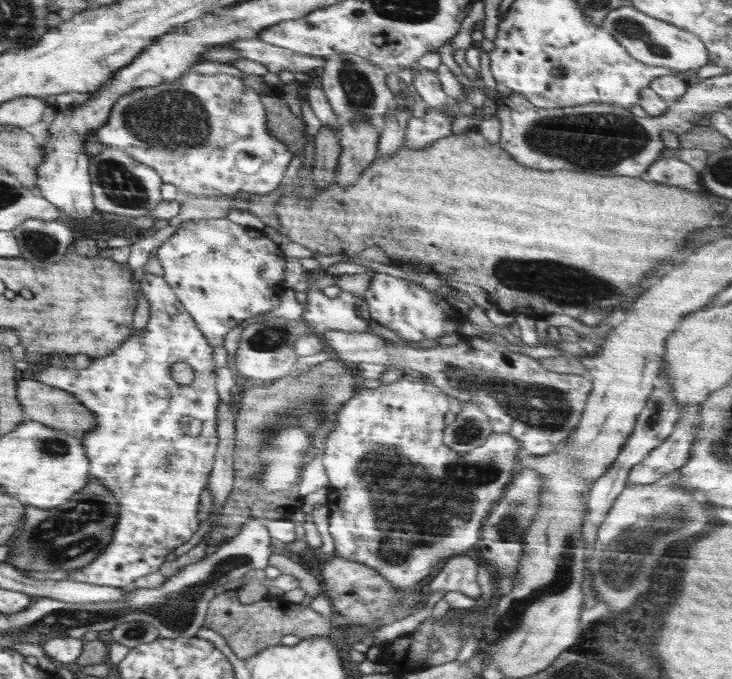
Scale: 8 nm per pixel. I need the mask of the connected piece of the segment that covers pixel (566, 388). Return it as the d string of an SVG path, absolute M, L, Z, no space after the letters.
M369 328L365 332L342 332L328 330L322 334L327 341L328 350L333 353L333 358L348 364L362 365L382 364L393 367L409 368L420 372L429 378L443 394L452 400L458 400L460 405L464 402L476 402L480 409L490 417L492 433L508 433L518 439L520 450L527 455L542 456L553 453L566 438L571 436L581 419L581 413L587 405L589 393L593 388L593 381L589 381L578 374L564 374L546 370L540 365L538 359L530 358L524 354L511 352L509 348L502 350L502 364L496 358L498 352L484 352L474 350L470 344L456 344L456 346L432 346L429 349L420 349L412 346L414 342L404 339L404 344L391 344L384 338L372 334Z

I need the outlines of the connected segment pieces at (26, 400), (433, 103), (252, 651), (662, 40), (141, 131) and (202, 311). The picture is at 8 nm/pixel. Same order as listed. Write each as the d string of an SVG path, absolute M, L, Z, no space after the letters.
M36 380L18 381L17 400L24 411L25 420L44 423L46 426L71 433L79 439L86 436L86 430L94 430L96 426L94 411L88 410L72 394Z
M420 67L418 74L413 76L412 89L427 104L429 108L436 108L448 112L449 97L444 93L437 72Z
M237 589L227 590L209 602L203 626L224 637L227 646L240 660L252 658L261 650L282 644L282 639L314 639L330 634L332 618L317 614L309 607L290 603L281 597L265 602L243 604L237 598Z
M621 4L611 10L602 24L602 30L608 32L612 38L616 38L618 44L622 44L626 52L642 64L664 66L677 72L696 72L710 63L709 52L698 36L694 36L684 28L678 28L669 22L641 13L632 4Z
M188 72L178 80L136 88L120 96L110 110L108 123L90 136L98 138L105 148L118 148L139 163L152 167L163 183L176 186L175 200L179 203L188 198L231 199L238 192L268 195L280 185L288 164L294 160L286 144L268 133L267 122L261 94L246 86L241 78Z
M227 216L216 220L186 220L153 255L160 260L164 269L162 277L174 289L174 294L181 300L210 346L222 345L225 336L248 318L266 312L280 312L280 299L286 290L286 256L280 250L279 242L275 243L268 238L263 230L241 226Z

